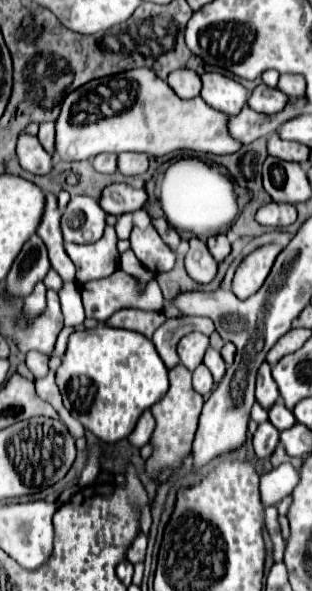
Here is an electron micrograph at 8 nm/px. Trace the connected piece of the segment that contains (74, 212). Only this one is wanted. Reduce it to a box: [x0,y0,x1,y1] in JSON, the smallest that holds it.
[61,195,107,243]

